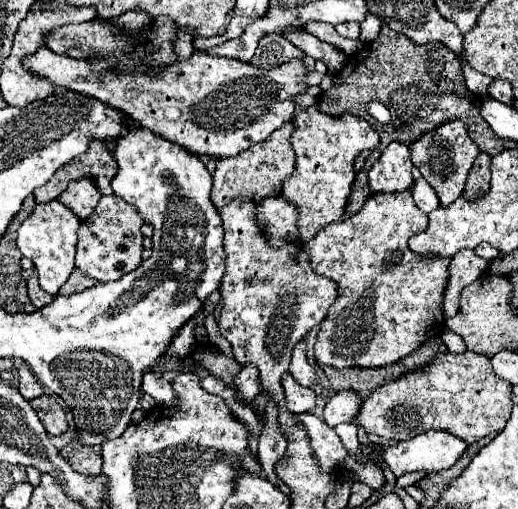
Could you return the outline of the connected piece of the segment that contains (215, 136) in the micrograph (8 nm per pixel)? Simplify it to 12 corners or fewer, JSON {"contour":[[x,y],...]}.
{"contour":[[193,53],[107,73],[23,59],[193,155],[235,157],[293,119],[301,59],[263,71]]}

